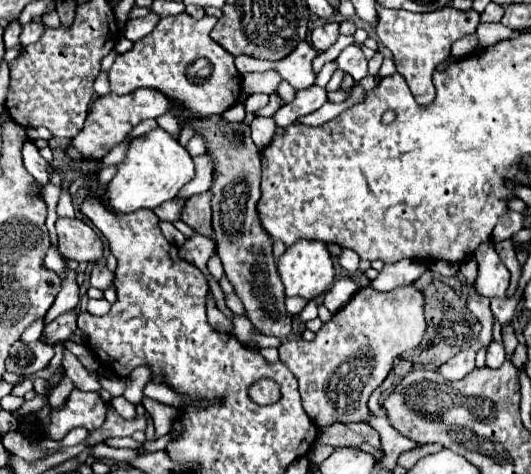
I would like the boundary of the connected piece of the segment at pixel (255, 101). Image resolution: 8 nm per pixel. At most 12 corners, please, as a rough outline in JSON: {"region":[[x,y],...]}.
{"region":[[254,94],[244,102],[246,113],[257,112],[269,102],[269,95]]}

